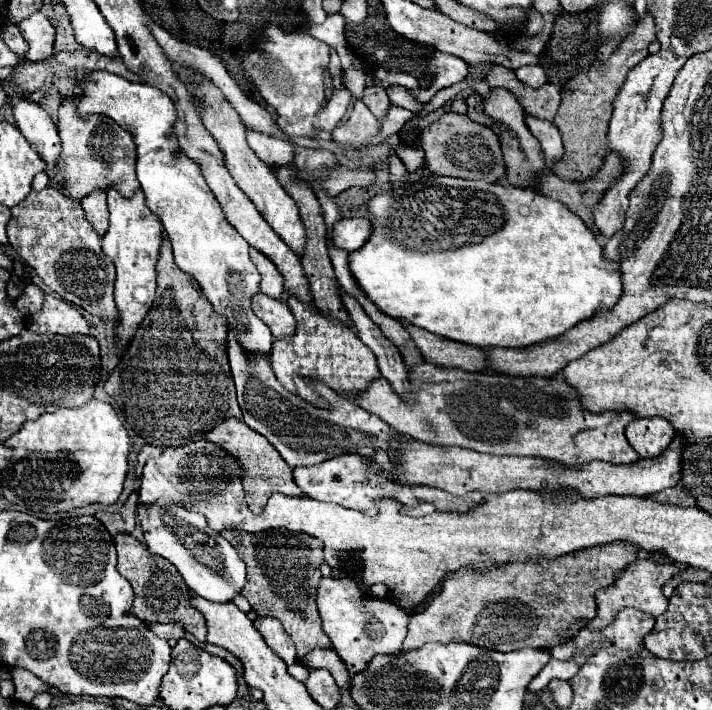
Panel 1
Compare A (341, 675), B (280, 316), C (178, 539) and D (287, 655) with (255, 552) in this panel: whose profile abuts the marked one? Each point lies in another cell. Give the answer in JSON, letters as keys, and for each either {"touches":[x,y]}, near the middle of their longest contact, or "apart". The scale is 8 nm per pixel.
{"A":{"touches":[315,648]},"B":"apart","C":{"touches":[239,557]},"D":{"touches":[285,631]}}

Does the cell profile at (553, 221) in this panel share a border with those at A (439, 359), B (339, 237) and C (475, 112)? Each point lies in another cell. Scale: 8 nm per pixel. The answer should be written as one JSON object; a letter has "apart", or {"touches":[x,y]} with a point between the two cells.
{"A":{"touches":[441,335]},"B":{"touches":[369,238]},"C":"apart"}

